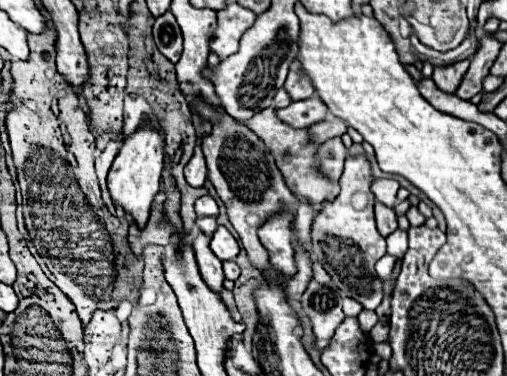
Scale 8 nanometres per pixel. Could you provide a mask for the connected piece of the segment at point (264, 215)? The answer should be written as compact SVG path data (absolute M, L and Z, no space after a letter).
M219 113L219 121L215 121L213 125L213 133L203 141L203 155L209 169L207 179L211 179L219 199L225 203L229 221L237 231L251 263L257 269L267 271L269 257L263 245L259 243L257 229L271 215L279 213L281 209L293 209L297 203L293 193L287 189L275 165L275 159L269 157L255 133L251 133L239 121L231 119L227 113Z

